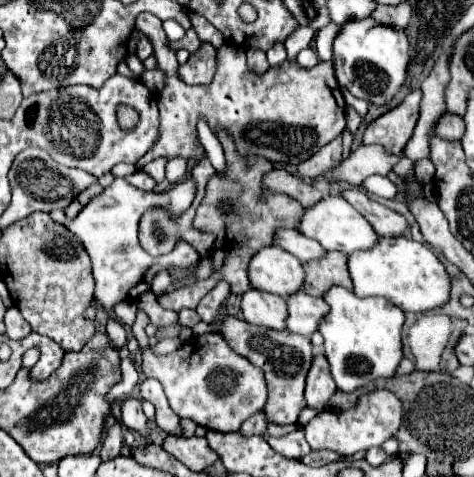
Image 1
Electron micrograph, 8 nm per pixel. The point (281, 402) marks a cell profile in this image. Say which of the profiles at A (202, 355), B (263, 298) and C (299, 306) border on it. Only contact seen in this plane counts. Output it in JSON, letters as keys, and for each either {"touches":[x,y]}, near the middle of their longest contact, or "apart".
{"A":{"touches":[249,362]},"B":{"touches":[264,326]},"C":{"touches":[296,334]}}

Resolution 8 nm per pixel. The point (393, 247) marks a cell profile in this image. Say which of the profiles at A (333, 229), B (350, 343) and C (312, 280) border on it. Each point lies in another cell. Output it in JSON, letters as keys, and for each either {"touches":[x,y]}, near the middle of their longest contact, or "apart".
{"A":{"touches":[367,249]},"B":{"touches":[379,296]},"C":{"touches":[349,273]}}

